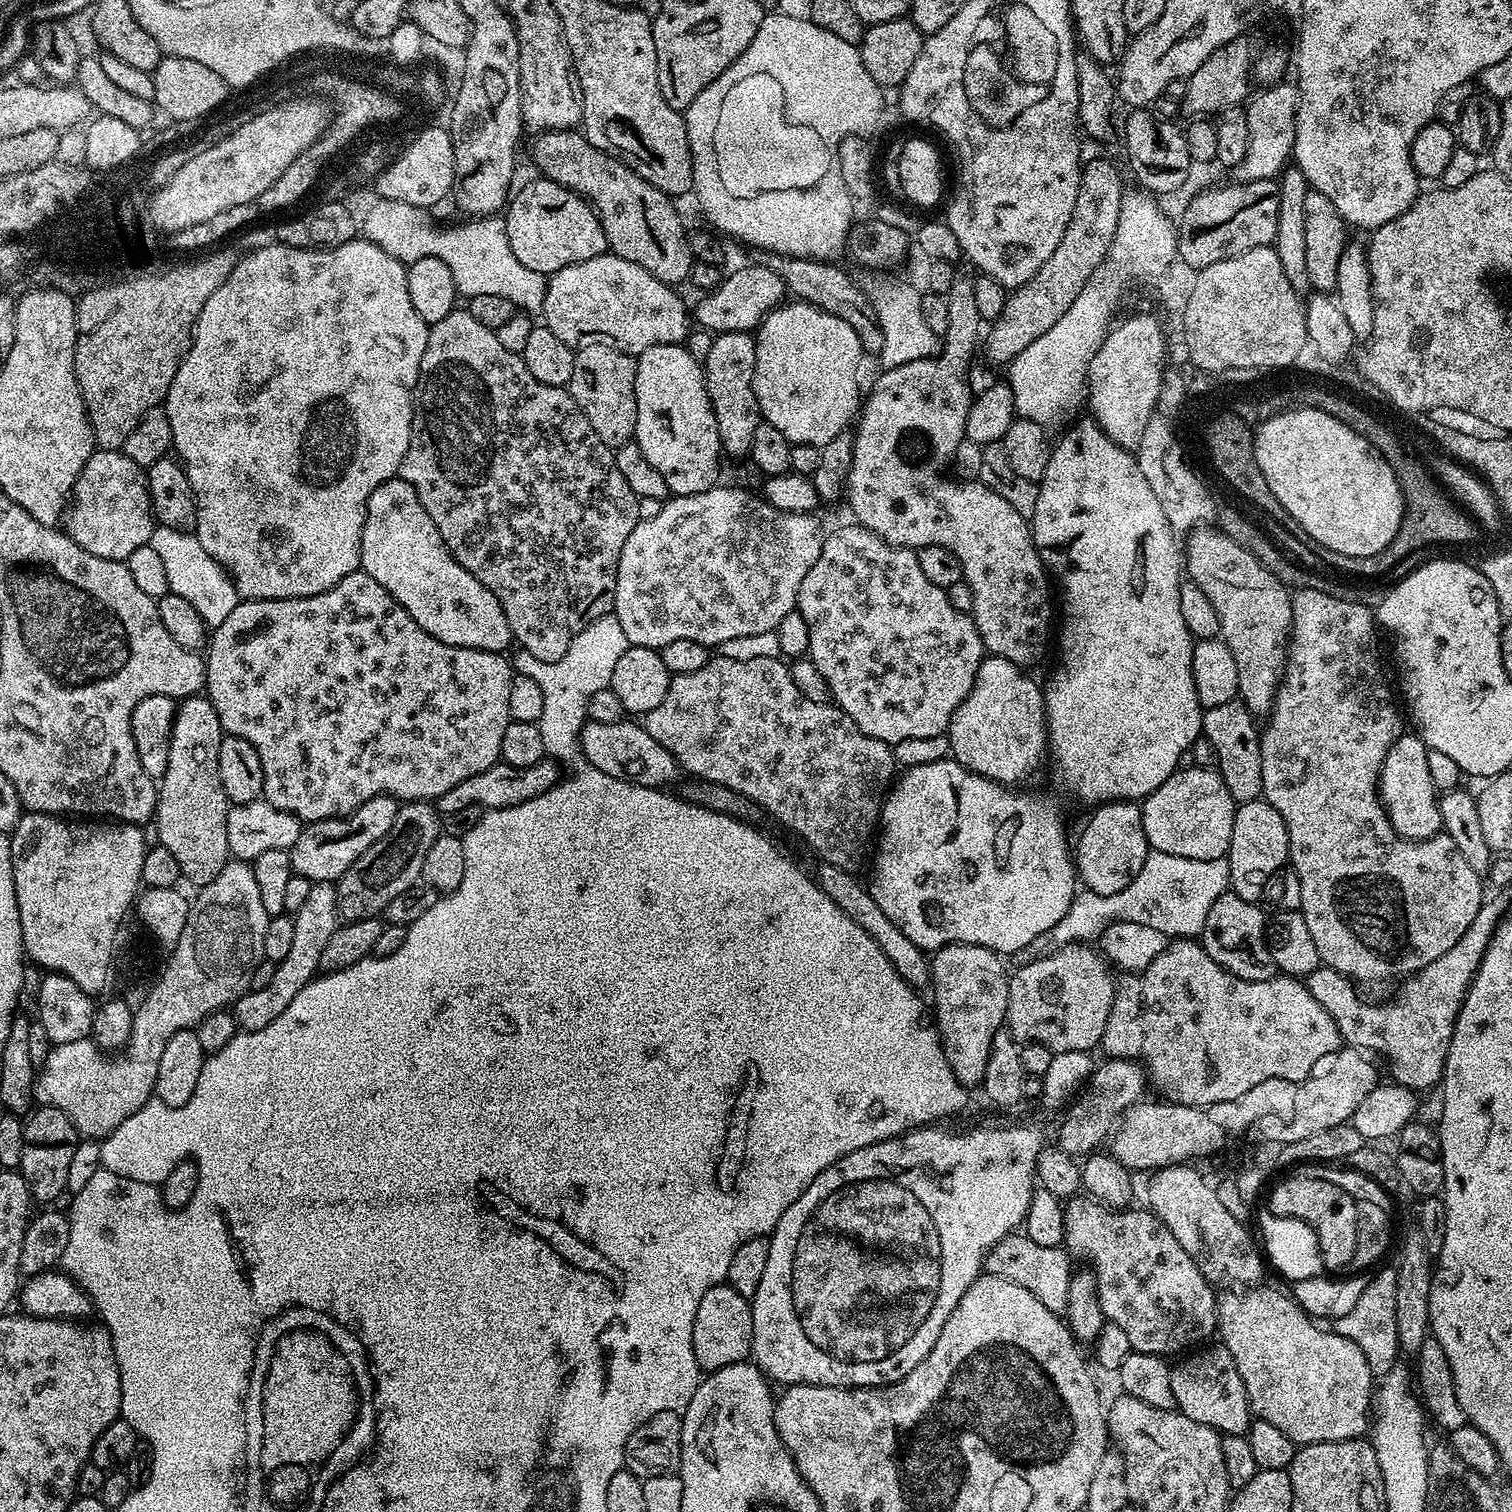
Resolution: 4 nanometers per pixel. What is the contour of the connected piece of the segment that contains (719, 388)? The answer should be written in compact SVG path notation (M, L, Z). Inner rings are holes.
M721 332L713 335L710 350L702 358L704 381L718 422L718 438L723 455L744 458L751 453L754 430L762 423L758 398L754 394L756 337L752 332Z

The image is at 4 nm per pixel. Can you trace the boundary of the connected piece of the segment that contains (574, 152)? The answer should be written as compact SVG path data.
M549 130L539 133L535 139L532 144L532 160L540 171L537 173L543 179L558 182L562 187L587 199L600 220L611 255L626 258L626 262L634 262L634 266L642 266L642 270L650 270L650 274L654 274L654 278L658 278L664 284L680 286L683 280L685 283L691 277L694 257L688 245L689 233L684 232L684 220L676 213L676 208L672 205L675 203L666 193L650 186L646 178L634 174L634 170L630 170L630 166L626 166L618 158L598 150L598 146L594 146L584 137L583 131Z

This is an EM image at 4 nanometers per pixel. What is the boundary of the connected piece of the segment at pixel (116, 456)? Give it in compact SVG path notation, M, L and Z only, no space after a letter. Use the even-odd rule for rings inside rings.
M120 450L93 452L86 462L82 474L76 479L76 485L72 487L70 503L62 524L68 537L74 542L78 542L78 546L82 546L82 550L86 550L90 554L98 554L98 558L127 562L130 554L134 554L134 550L138 550L138 546L149 543L152 538L154 517L145 469L139 468L129 456L124 455Z

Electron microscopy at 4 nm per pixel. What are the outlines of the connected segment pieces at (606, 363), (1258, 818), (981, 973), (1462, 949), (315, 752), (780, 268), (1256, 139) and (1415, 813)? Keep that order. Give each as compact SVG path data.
M591 344L575 349L574 374L566 385L568 393L578 402L582 414L594 426L594 434L602 438L608 447L615 450L627 444L636 435L638 402L634 394L636 361L622 350L605 344Z
M1261 798L1239 805L1234 814L1234 834L1230 834L1230 850L1226 857L1231 891L1242 898L1256 902L1263 897L1264 883L1274 870L1285 867L1288 859L1288 835L1282 814Z
M947 944L944 948L935 949L930 960L932 983L930 993L936 1003L934 1023L940 1033L940 1045L944 1048L946 1062L950 1062L950 1070L954 1070L954 1078L963 1088L975 1089L983 1085L986 1074L986 1062L990 1058L990 1050L994 1042L994 1034L1005 1027L1006 1006L1008 1005L1009 969L1004 969L1001 953L991 952L977 944Z
M1500 890L1495 894L1497 896L1493 900L1492 897L1485 899L1480 905L1466 934L1462 934L1462 938L1458 938L1442 958L1434 958L1430 966L1403 981L1404 989L1397 994L1393 1004L1371 1004L1363 1000L1356 993L1357 985L1353 980L1333 968L1318 967L1306 978L1310 994L1314 994L1314 998L1318 998L1334 1018L1341 1041L1361 1050L1377 1048L1392 1067L1391 1079L1402 1087L1421 1090L1441 1083L1454 1026L1464 1005L1468 985L1476 975L1476 967L1482 962L1496 927L1509 911L1509 893Z
M363 570L346 574L338 586L330 586L330 590L310 598L241 599L234 610L230 610L226 622L211 629L204 666L206 695L218 714L218 722L227 735L246 738L246 742L258 750L258 758L262 758L263 799L278 806L278 810L294 814L302 822L345 816L358 810L362 802L370 802L370 798L385 794L396 797L400 802L434 802L446 794L446 790L454 790L458 782L466 782L466 778L474 778L474 774L490 770L490 766L500 760L502 738L506 734L506 726L513 721L510 714L513 675L514 668L507 655L450 646L426 634L426 630L422 630L422 626L410 618L408 611Z
M777 252L767 253L762 263L784 279L785 289L791 295L793 292L797 301L814 304L826 310L826 314L834 314L834 318L842 318L842 322L847 322L854 329L854 334L858 334L858 342L865 353L878 354L884 349L882 326L876 307L872 305L872 297L852 281L846 269L839 268L836 262L811 260L808 256L783 256Z
M1276 82L1264 86L1246 104L1246 122L1250 126L1250 146L1246 146L1246 158L1234 170L1237 181L1271 180L1279 177L1292 160L1292 147L1296 133L1296 107L1300 89L1295 83Z
M1399 736L1394 746L1390 746L1390 754L1386 754L1380 771L1380 801L1396 833L1407 840L1429 840L1441 831L1440 801L1434 781L1430 779L1428 747L1419 736Z

